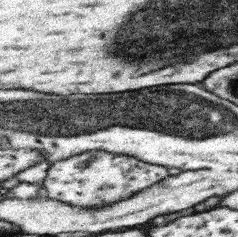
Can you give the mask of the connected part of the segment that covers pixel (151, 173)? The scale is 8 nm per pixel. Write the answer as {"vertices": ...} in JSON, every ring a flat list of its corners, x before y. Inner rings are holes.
{"vertices":[[92,150,50,165,45,178,46,193,82,207,100,207,128,198,162,182,168,176,166,166,150,165,133,156,112,151]]}

